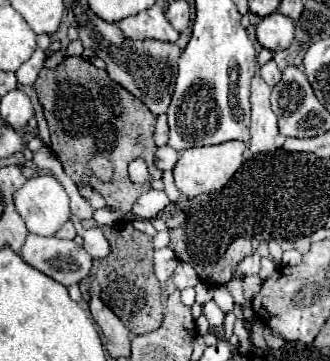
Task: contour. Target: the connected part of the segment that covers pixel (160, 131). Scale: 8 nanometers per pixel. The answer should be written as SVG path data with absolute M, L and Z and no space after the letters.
M161 114L157 116L157 128L155 128L155 144L157 146L165 146L169 140L169 128L167 128L167 116Z

